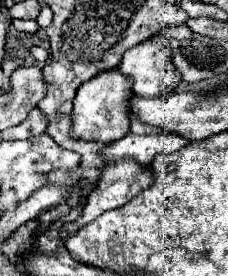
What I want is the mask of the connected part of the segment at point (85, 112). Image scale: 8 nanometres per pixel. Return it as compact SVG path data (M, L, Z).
M113 68L113 72L103 72L101 76L83 82L73 100L73 136L79 140L95 140L101 144L125 136L125 132L129 132L129 98L129 76L121 76L119 68Z

